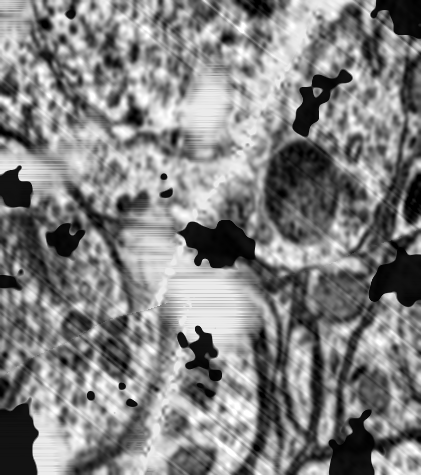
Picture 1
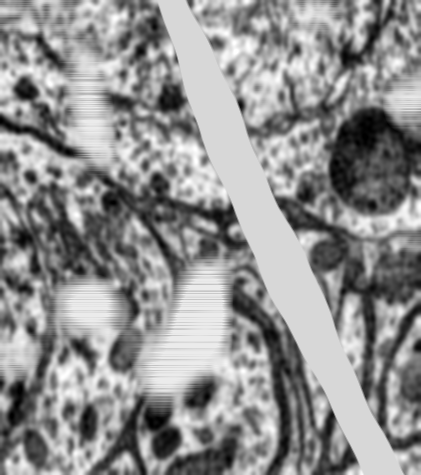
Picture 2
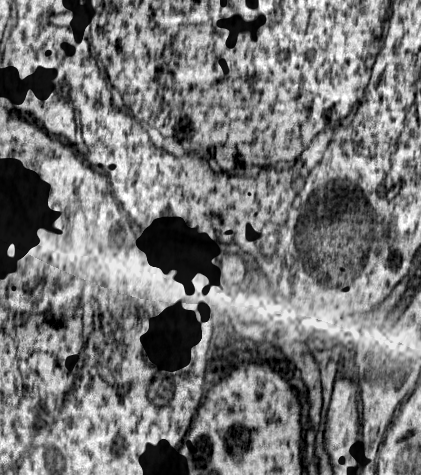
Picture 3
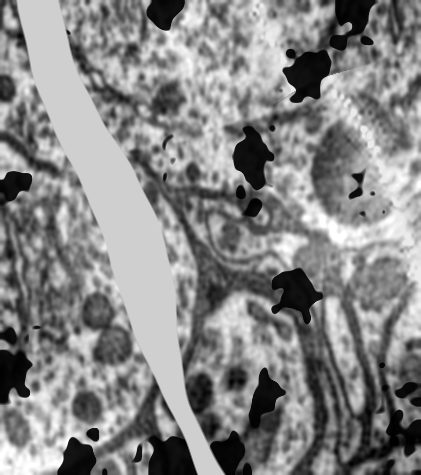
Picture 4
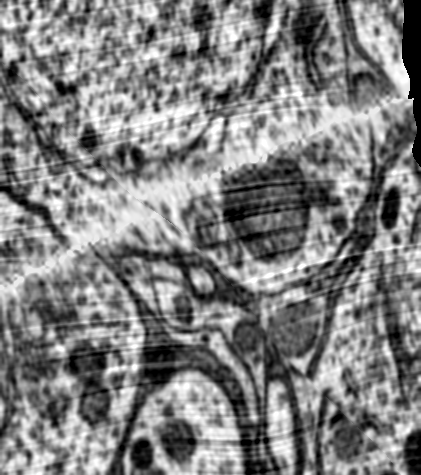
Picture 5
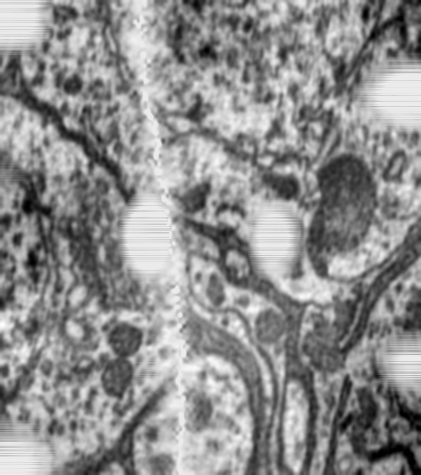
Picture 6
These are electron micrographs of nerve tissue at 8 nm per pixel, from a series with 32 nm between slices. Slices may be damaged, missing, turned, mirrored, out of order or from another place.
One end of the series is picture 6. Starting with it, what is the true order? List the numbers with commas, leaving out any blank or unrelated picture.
6, 1, 5, 3, 2, 4

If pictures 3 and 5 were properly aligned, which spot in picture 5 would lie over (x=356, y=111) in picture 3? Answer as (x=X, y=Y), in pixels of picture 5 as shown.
(x=253, y=89)

